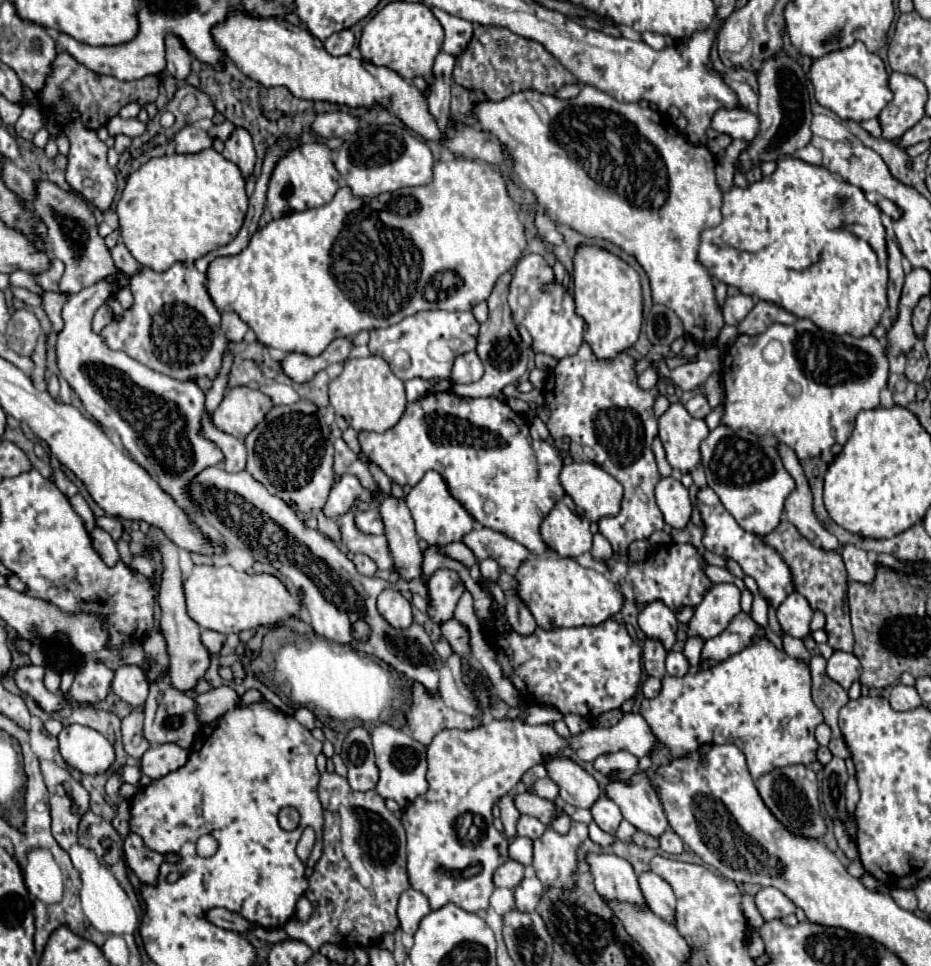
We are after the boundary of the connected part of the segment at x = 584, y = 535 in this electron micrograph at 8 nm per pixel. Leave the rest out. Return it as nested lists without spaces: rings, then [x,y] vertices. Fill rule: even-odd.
[[[565,495],[543,519],[541,537],[559,553],[559,557],[579,557],[591,551],[593,545],[589,521],[575,513],[575,505],[569,495]]]

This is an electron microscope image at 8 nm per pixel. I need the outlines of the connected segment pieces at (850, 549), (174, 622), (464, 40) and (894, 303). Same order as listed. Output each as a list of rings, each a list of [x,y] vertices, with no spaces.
[[[845,545],[843,551],[841,551],[841,557],[845,561],[847,575],[849,575],[851,581],[857,581],[857,583],[863,583],[863,585],[873,583],[877,567],[869,561],[869,557],[863,549],[859,549],[855,545]]]
[[[149,527],[147,537],[151,539],[153,547],[161,553],[161,563],[163,563],[163,573],[161,573],[161,585],[159,585],[159,595],[157,603],[161,607],[161,635],[165,637],[167,653],[169,653],[169,677],[171,685],[179,691],[193,689],[195,683],[205,675],[209,667],[209,651],[203,647],[199,639],[199,625],[189,619],[185,611],[185,597],[183,597],[183,577],[179,569],[179,547],[165,537],[165,533],[157,527]]]
[[[431,9],[433,15],[439,19],[439,23],[443,25],[445,29],[445,41],[443,41],[443,51],[457,57],[459,53],[465,51],[465,47],[469,45],[471,37],[473,37],[473,23],[461,19],[461,17],[455,17],[455,15],[449,15],[441,9]]]
[[[887,243],[889,251],[889,311],[891,319],[897,319],[897,307],[899,307],[899,297],[903,289],[903,267],[901,267],[901,251],[895,243]]]

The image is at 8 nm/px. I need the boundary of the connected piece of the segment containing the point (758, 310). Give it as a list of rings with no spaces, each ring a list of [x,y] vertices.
[[[757,301],[751,313],[739,323],[739,331],[753,335],[753,333],[761,333],[761,329],[767,329],[773,323],[793,325],[793,321],[797,321],[797,317],[791,315],[789,311],[767,301]]]

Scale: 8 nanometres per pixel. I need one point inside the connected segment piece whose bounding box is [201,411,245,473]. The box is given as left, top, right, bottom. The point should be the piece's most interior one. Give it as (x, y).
(233, 449)

